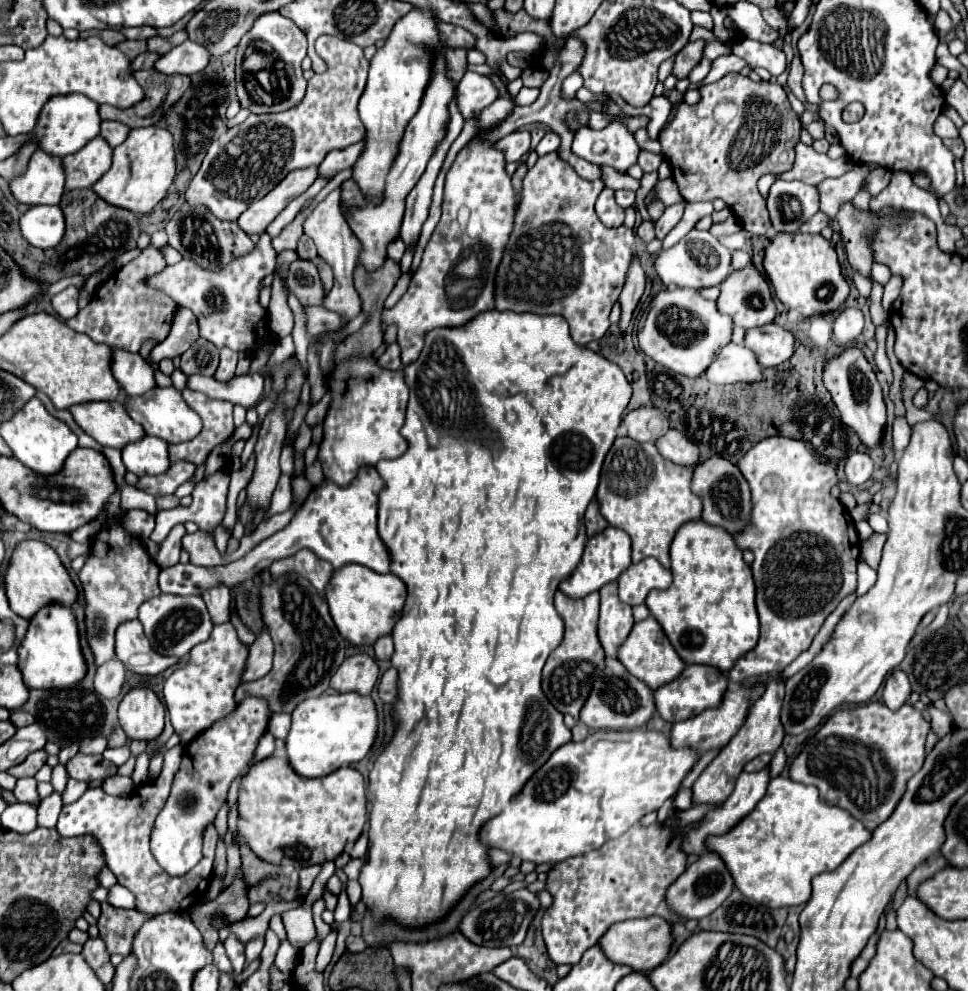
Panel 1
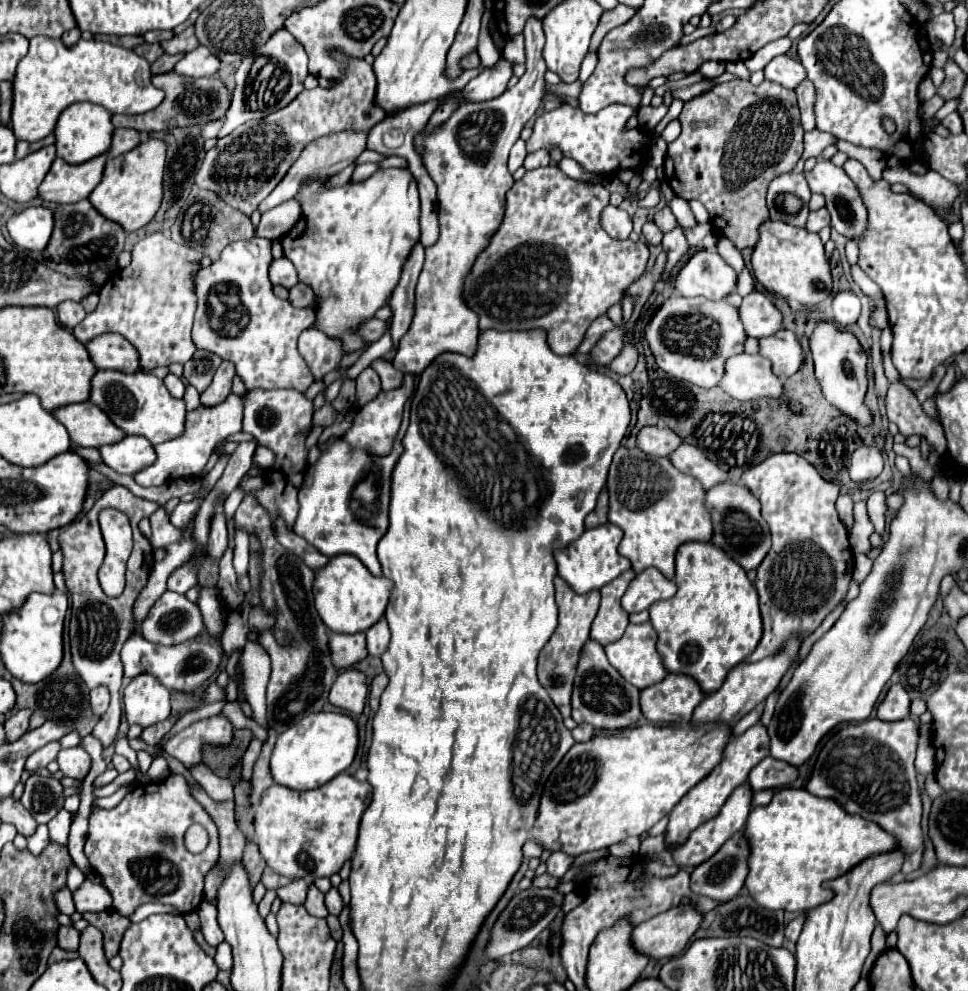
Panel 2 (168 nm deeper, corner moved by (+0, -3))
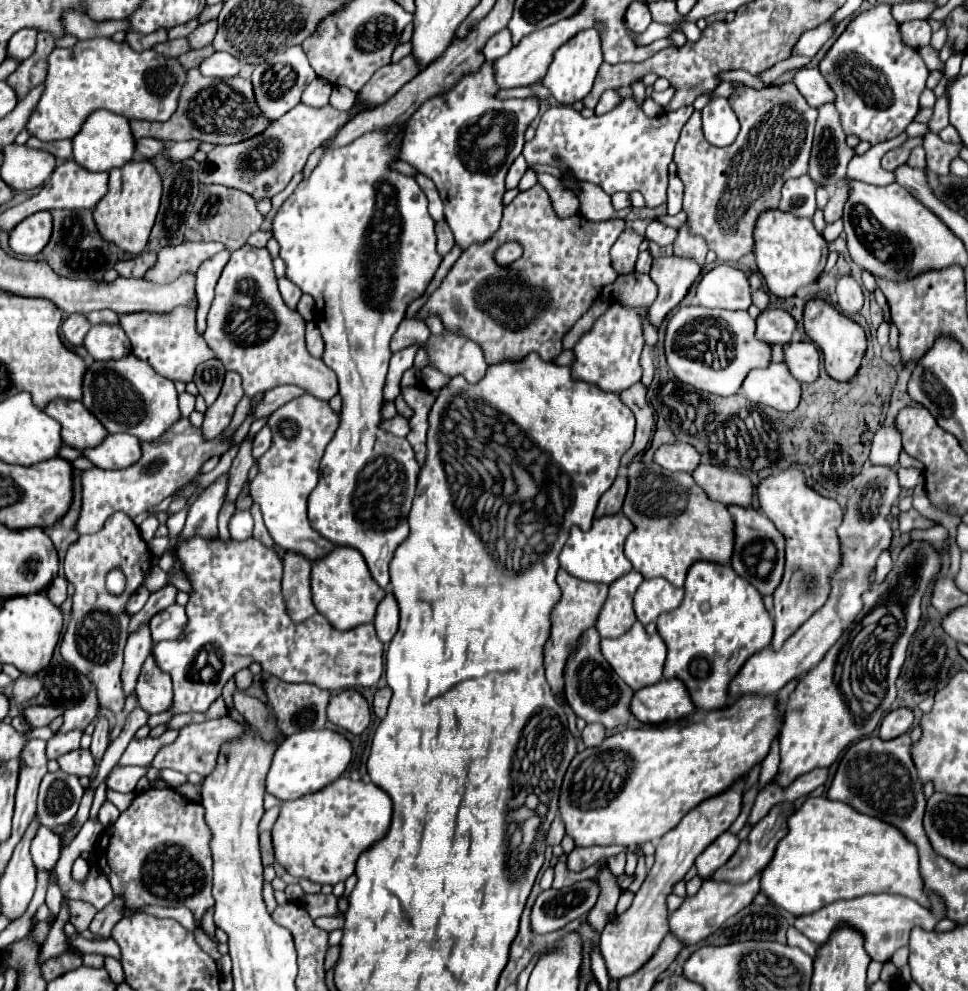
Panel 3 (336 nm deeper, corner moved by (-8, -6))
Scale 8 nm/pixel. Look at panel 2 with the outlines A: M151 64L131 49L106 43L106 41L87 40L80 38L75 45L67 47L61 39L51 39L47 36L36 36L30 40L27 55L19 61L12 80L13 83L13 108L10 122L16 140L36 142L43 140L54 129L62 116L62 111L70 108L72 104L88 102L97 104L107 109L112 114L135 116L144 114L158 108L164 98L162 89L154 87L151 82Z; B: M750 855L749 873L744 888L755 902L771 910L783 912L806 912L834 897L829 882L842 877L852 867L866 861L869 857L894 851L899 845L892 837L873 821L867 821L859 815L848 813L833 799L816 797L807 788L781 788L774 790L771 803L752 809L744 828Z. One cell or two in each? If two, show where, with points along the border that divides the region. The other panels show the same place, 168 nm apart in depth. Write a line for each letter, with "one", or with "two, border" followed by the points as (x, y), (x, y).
A: one
B: one

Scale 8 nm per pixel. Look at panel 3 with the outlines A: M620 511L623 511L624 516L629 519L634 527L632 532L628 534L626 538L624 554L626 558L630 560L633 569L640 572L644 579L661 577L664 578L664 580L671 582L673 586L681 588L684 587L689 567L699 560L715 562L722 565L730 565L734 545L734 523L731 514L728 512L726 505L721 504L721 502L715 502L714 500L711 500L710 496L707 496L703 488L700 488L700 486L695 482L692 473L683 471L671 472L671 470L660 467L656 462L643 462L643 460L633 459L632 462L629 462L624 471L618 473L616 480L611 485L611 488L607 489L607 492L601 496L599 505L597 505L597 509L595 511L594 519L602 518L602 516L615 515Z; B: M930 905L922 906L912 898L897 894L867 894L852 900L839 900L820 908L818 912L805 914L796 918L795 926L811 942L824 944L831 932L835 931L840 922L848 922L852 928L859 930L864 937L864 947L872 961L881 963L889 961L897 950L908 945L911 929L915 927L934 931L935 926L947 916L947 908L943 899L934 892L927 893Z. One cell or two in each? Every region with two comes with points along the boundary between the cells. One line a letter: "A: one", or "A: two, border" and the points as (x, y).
A: two, border (624, 470), (627, 488), (621, 506), (622, 510)
B: one

